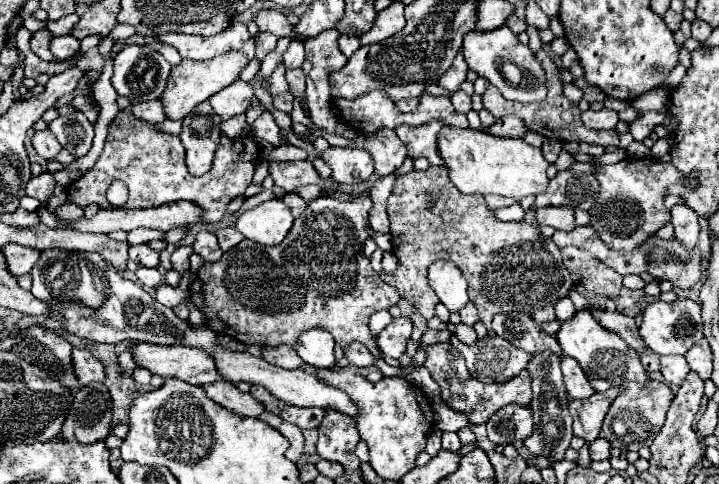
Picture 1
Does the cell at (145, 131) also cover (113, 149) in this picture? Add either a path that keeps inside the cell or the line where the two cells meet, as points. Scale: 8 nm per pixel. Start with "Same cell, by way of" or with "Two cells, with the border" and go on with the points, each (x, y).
Same cell, by way of (131, 144)

